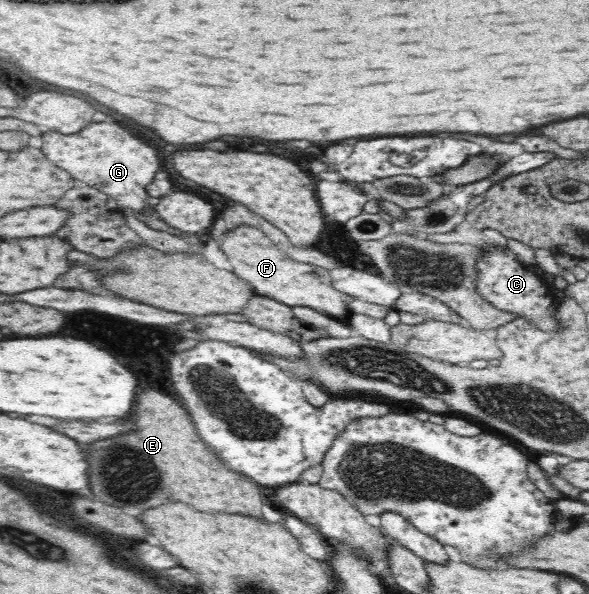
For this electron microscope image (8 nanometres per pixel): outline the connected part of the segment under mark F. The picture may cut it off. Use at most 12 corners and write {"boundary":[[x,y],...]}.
{"boundary":[[248,225],[219,248],[256,295],[332,318],[352,296],[329,270],[282,254]]}

